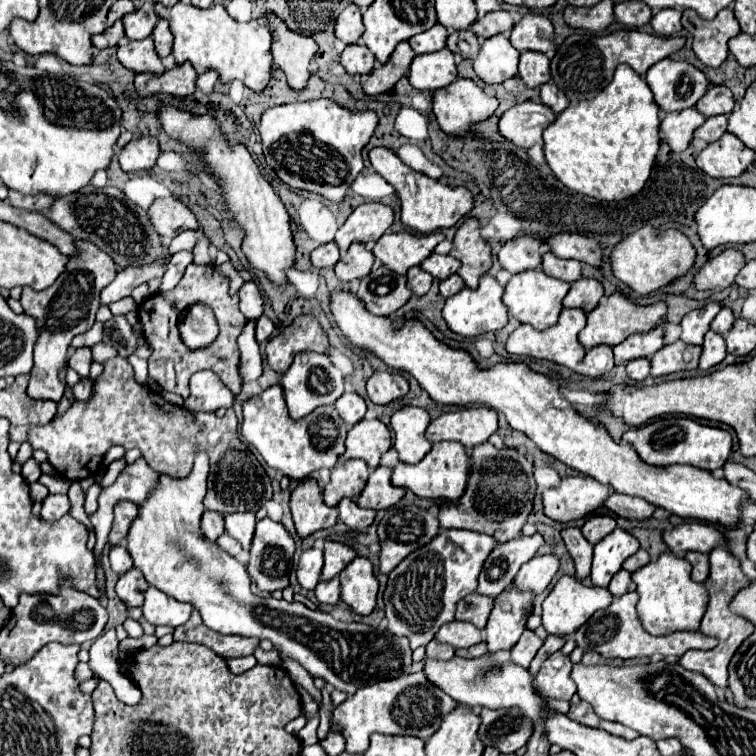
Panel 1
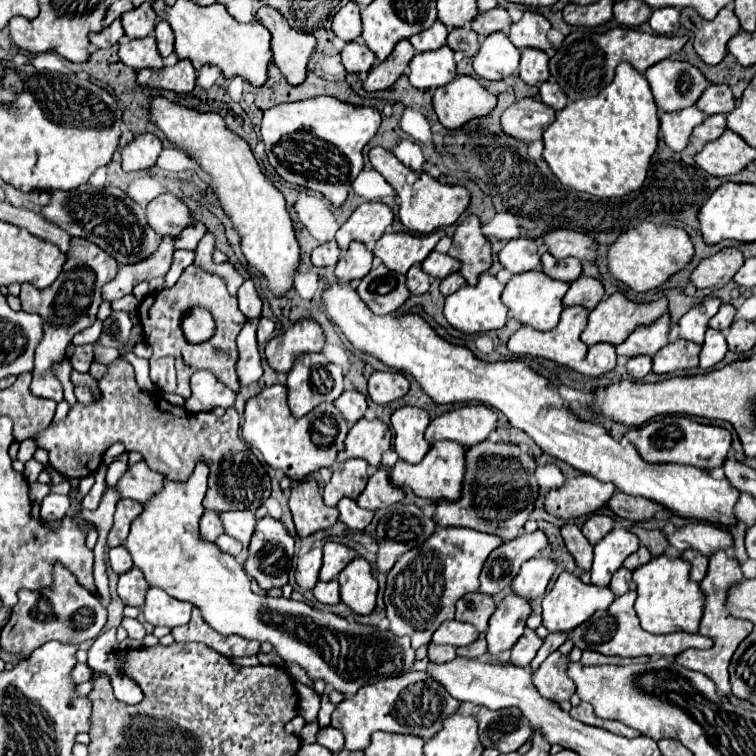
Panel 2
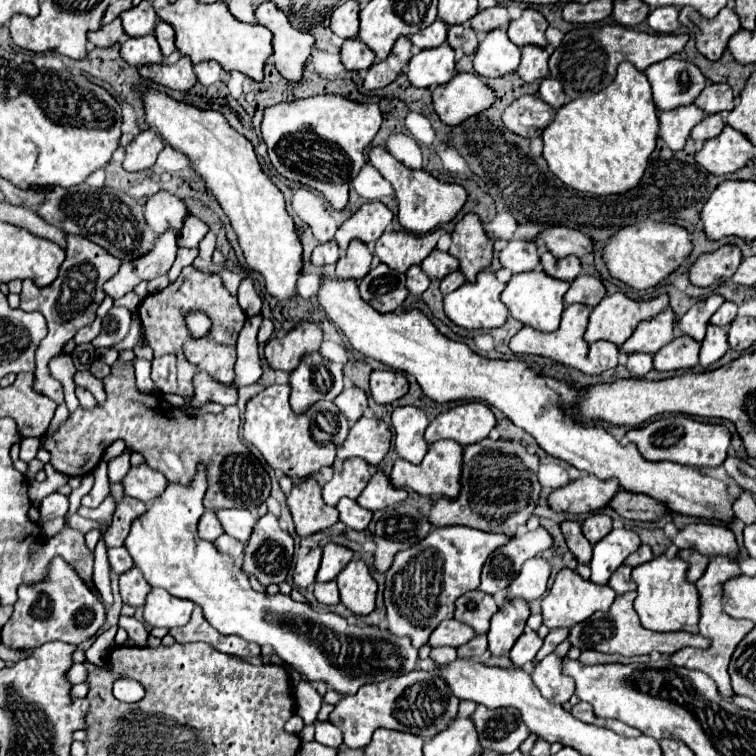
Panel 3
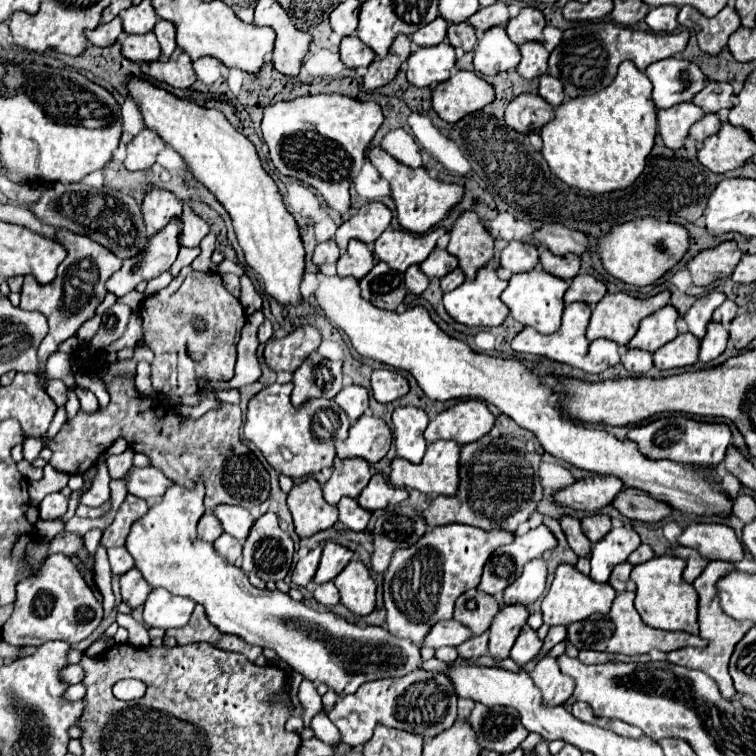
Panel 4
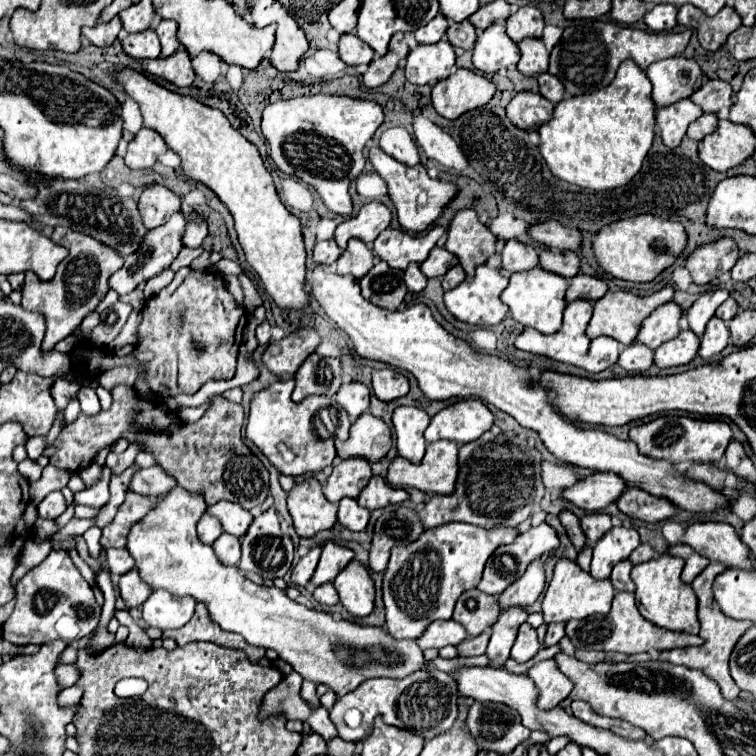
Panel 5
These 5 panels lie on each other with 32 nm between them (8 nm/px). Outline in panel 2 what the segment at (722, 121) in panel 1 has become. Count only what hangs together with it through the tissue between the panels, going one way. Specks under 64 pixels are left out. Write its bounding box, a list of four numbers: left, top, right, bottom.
[692,114,726,142]

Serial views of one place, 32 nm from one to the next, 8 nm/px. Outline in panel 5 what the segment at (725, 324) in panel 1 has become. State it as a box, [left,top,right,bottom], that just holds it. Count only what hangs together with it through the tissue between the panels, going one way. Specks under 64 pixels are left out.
[716,298,738,322]

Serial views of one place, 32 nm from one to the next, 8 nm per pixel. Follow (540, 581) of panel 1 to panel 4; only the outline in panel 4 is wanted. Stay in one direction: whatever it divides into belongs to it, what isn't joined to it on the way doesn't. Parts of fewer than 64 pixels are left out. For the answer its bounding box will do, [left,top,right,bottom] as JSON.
[504,558,548,604]

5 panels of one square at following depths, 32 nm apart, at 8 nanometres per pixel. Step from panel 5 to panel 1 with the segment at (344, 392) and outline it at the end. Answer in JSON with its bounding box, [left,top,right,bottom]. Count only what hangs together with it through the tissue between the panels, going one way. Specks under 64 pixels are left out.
[334,392,366,428]

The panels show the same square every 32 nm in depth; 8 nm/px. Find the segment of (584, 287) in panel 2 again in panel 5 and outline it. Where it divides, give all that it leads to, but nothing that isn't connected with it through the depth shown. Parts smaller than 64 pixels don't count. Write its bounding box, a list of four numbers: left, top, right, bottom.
[566,274,606,302]

